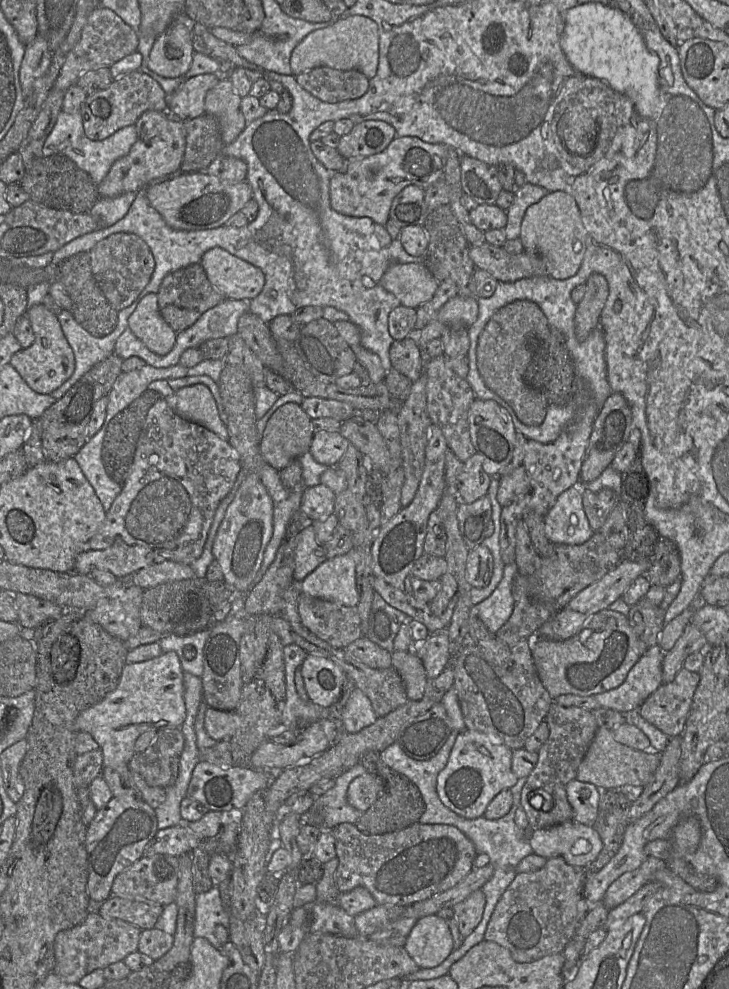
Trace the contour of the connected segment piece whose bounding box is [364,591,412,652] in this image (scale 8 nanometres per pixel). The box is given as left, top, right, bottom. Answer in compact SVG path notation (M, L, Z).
M374 591L371 611L364 636L386 649L394 651L394 639L404 623L412 618L389 605L379 593Z

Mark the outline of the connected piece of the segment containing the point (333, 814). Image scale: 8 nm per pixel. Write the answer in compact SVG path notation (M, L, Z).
M356 764L341 776L337 777L334 786L322 796L314 798L309 813L322 814L321 830L332 830L341 823L355 822L362 816L361 812L347 802L347 789L349 784L357 777L368 773L362 764Z

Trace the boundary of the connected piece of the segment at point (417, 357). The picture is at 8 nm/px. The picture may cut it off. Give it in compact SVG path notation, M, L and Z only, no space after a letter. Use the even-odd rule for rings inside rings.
M415 336L393 341L389 356L392 368L408 377L413 383L424 373L424 363L430 359L416 342Z

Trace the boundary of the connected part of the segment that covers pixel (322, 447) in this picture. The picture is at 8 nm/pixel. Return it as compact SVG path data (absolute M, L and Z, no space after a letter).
M339 431L315 433L310 445L310 453L315 461L327 467L335 467L344 456L350 443Z

